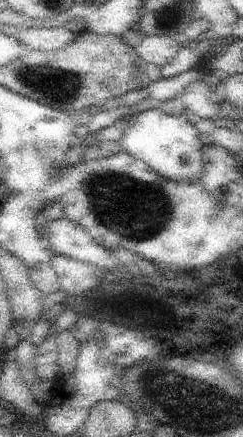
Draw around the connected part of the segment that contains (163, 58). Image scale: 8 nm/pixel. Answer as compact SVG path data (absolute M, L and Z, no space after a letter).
M142 34L142 42L136 46L136 54L144 60L144 64L154 64L156 68L164 68L176 58L180 44L172 36L146 36Z

